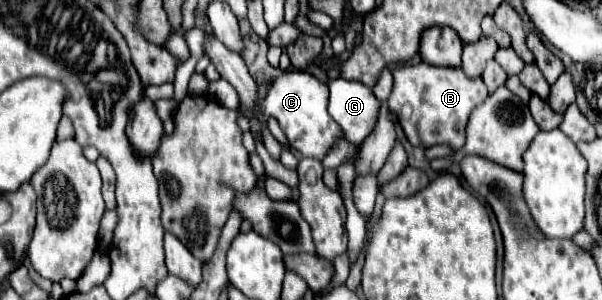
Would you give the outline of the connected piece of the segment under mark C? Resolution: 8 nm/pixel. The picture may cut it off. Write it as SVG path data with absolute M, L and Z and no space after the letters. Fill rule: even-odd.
M292 70L278 76L266 94L264 110L266 116L274 116L278 120L290 146L294 146L302 156L324 160L336 140L344 138L342 128L328 114L328 84L320 82L310 72Z

